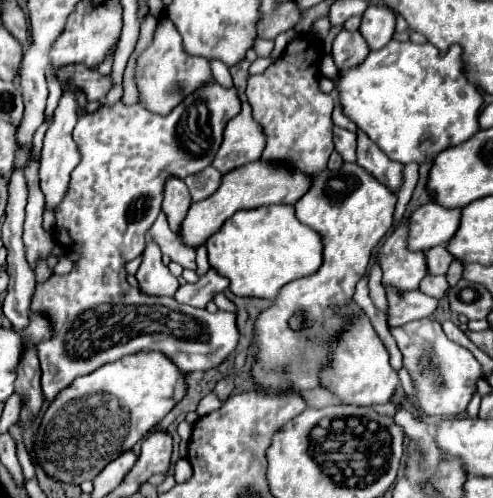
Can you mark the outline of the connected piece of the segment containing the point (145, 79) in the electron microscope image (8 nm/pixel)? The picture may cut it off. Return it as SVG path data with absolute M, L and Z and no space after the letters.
M162 18L156 28L154 42L144 50L136 66L136 84L144 108L154 114L168 114L174 106L178 106L178 102L182 102L182 98L186 98L186 94L192 94L198 86L210 80L212 72L208 60L186 54L182 48L182 36L178 34L176 26L168 18Z

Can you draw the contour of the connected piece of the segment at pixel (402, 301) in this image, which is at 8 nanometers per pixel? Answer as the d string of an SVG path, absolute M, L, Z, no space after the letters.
M386 290L388 294L388 326L402 326L412 320L430 318L438 308L438 300L422 294L420 290L412 290L406 294L398 294L396 290Z

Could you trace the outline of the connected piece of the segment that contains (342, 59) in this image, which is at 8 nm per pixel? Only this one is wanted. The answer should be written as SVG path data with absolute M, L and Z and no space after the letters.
M340 30L340 34L334 38L332 56L340 70L348 70L350 66L360 66L368 54L370 54L370 48L364 42L360 32Z

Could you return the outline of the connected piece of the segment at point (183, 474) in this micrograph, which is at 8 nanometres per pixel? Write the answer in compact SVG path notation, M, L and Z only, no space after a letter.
M180 458L176 462L176 466L174 466L174 478L176 478L176 482L186 482L190 476L192 476L190 462L186 458Z

